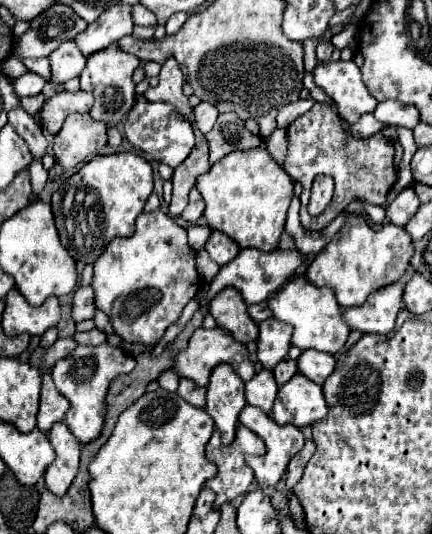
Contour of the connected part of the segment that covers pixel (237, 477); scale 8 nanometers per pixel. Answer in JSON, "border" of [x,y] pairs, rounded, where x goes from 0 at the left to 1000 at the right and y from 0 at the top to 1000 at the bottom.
{"border":[[[553,794],[553,801],[549,801],[549,820],[544,820],[530,835],[516,835],[516,831],[512,831],[502,805],[493,809],[493,816],[488,816],[484,831],[479,831],[479,858],[502,869],[507,884],[502,884],[498,895],[479,899],[475,910],[498,921],[498,951],[507,951],[507,948],[521,944],[521,940],[535,940],[535,936],[553,933],[558,925],[567,925],[567,921],[576,918],[576,906],[586,903],[586,884],[581,884],[581,876],[572,873],[567,854],[572,854],[572,850],[609,850],[609,846],[613,846],[609,824],[600,824],[600,816],[590,816],[586,809],[576,809],[563,794]]]}

